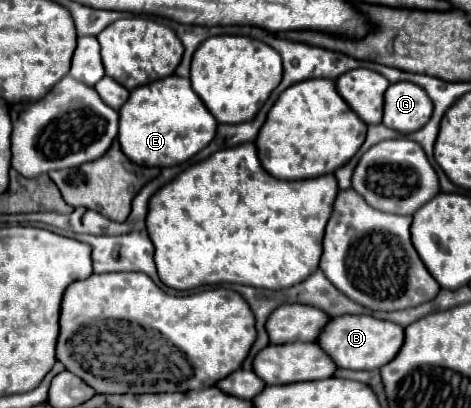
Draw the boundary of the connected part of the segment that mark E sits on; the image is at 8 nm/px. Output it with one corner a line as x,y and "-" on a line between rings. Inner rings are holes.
175,74
133,90
119,114
121,148
125,156
139,166
177,166
203,150
217,130
217,120
191,90
189,78

